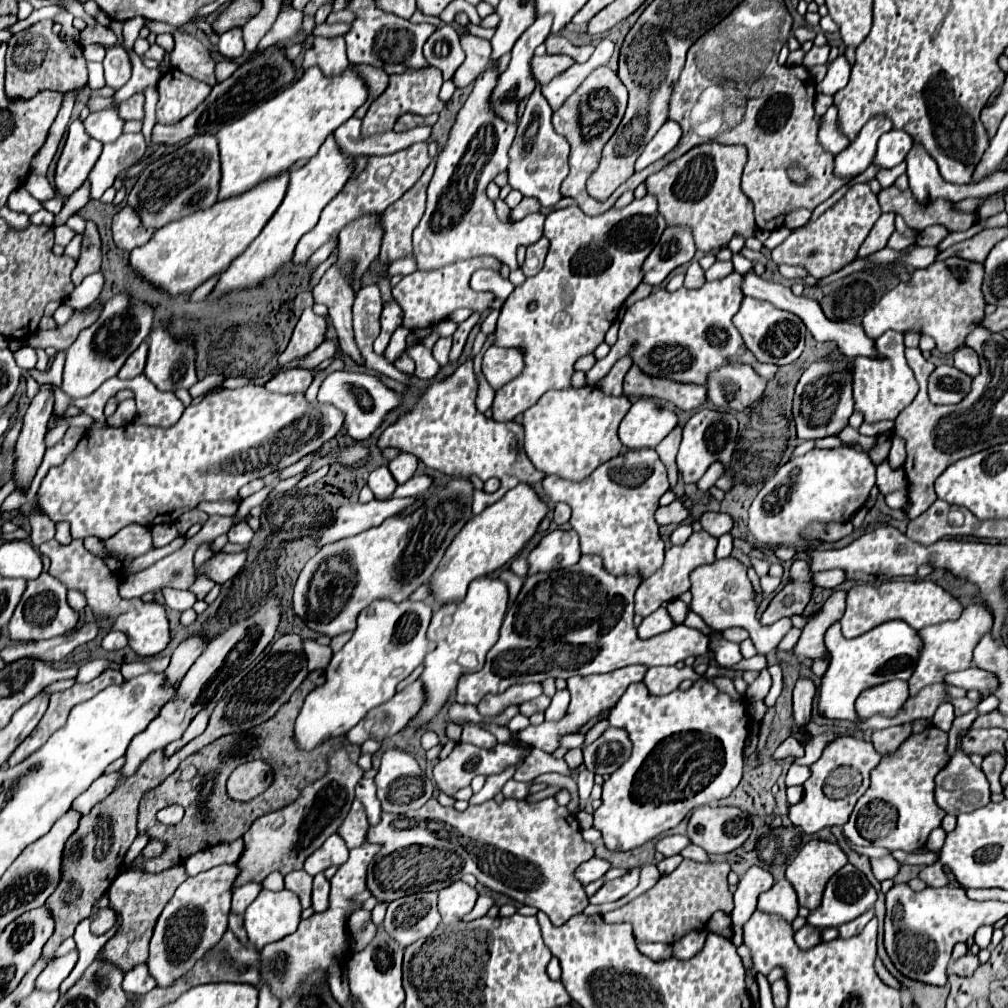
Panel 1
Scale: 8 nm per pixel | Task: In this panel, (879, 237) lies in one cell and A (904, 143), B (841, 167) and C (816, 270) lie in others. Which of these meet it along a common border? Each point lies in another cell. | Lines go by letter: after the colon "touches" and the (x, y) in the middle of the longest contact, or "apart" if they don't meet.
A: apart
B: apart
C: touches (868, 234)

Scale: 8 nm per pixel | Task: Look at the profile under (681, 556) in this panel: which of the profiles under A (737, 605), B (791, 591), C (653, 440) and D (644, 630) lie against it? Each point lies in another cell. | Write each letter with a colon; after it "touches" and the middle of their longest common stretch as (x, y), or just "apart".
A: touches (694, 569)
B: apart
C: apart
D: touches (654, 611)

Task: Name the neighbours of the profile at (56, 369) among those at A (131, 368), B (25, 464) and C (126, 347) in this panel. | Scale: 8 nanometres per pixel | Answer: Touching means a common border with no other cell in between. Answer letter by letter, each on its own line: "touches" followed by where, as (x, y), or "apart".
A: apart
B: touches (47, 382)
C: touches (63, 368)

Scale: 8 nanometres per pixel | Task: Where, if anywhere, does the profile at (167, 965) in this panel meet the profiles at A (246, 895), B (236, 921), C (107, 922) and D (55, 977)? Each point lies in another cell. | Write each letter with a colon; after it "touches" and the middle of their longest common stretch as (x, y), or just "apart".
A: touches (231, 899)
B: touches (227, 919)
C: apart
D: apart

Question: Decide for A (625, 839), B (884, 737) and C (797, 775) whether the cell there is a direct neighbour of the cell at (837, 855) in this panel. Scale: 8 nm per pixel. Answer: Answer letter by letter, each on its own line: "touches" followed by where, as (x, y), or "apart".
A: apart
B: apart
C: apart

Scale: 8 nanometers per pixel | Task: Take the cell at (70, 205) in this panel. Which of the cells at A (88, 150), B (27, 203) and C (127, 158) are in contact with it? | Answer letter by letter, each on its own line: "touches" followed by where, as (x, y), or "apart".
A: touches (70, 196)
B: apart
C: touches (90, 189)

